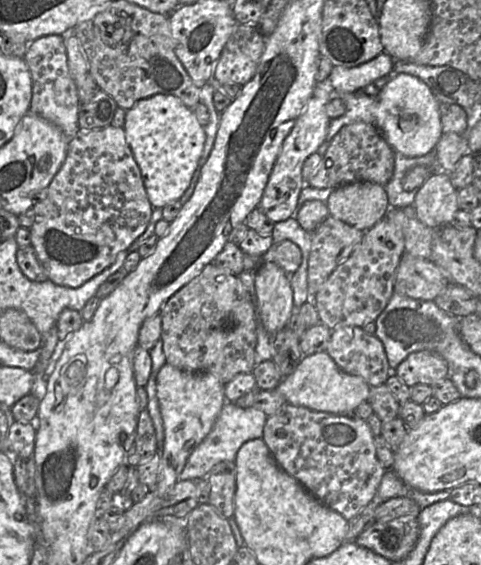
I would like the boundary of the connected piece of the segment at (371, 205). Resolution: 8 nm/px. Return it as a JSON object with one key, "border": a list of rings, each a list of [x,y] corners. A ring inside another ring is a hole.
{"border":[[[368,181],[334,188],[326,205],[329,215],[361,231],[372,228],[390,209],[385,188]]]}

